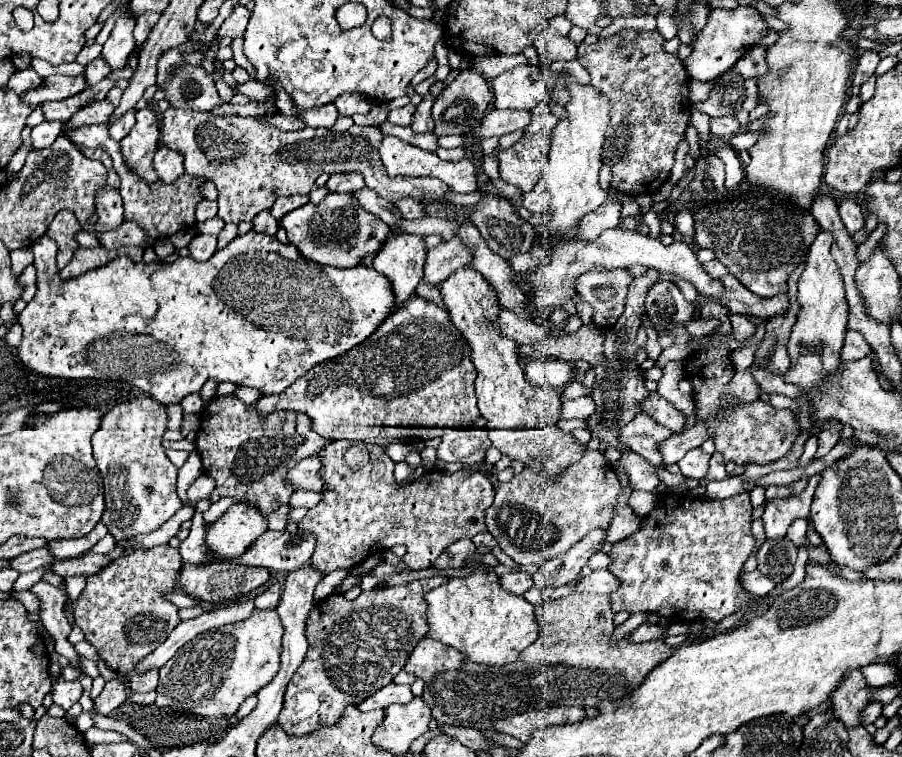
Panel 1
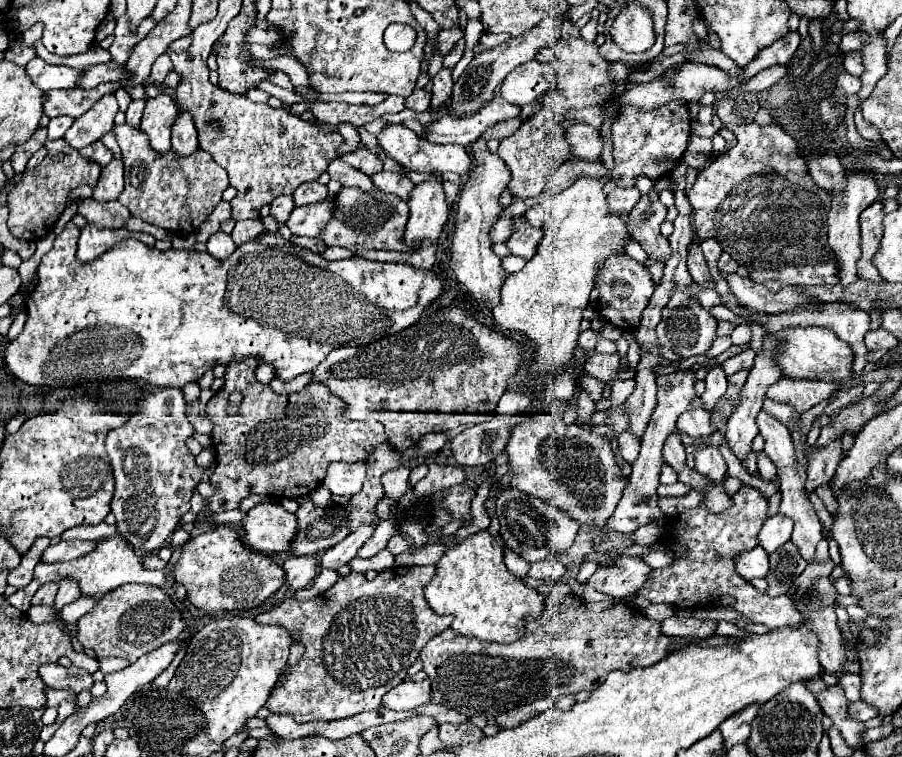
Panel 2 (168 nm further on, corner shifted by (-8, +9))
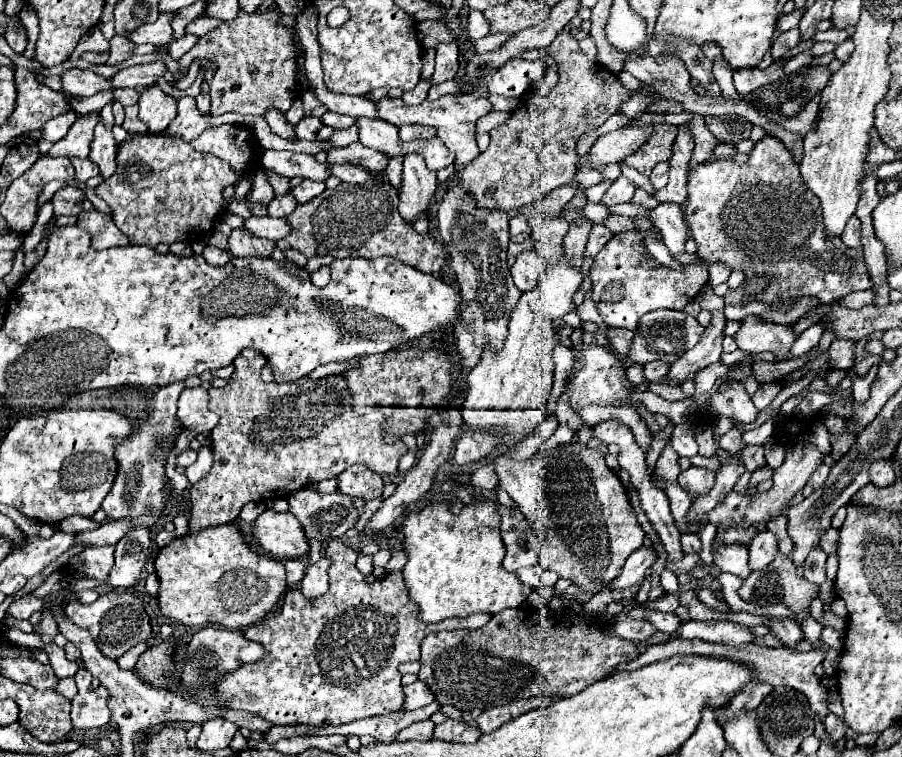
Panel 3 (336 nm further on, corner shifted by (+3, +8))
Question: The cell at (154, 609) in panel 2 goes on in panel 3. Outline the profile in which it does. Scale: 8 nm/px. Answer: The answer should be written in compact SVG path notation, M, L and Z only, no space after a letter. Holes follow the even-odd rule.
M125 590L105 592L89 606L73 600L73 602L67 604L65 614L73 624L89 630L95 644L97 644L97 648L107 658L113 658L113 660L123 656L129 648L133 648L133 646L137 646L141 642L147 642L151 638L151 624L149 624L149 616L147 616L147 612L143 608L141 598L131 594L131 592L125 592Z

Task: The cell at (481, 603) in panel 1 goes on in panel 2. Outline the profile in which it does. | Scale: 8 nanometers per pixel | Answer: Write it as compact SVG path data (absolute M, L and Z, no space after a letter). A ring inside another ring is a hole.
M478 531L474 535L468 535L464 541L456 541L454 535L442 535L436 533L438 543L446 547L444 555L436 561L436 573L430 579L430 583L424 587L424 599L438 615L452 615L452 629L460 635L472 635L486 641L498 641L498 643L512 643L522 635L522 627L526 627L526 621L522 617L526 615L530 619L538 619L542 615L544 607L544 595L536 589L526 587L520 579L516 579L504 563L504 541L500 537L494 537L486 531Z

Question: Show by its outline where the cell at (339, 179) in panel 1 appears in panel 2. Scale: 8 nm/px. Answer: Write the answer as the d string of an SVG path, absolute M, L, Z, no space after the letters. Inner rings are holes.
M358 147L356 151L344 155L342 161L348 163L348 165L352 165L352 167L358 167L366 175L374 175L374 173L382 171L382 159L378 155L374 155L366 147Z

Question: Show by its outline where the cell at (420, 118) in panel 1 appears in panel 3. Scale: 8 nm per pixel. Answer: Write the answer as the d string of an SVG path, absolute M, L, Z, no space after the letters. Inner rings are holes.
M455 42L439 44L437 46L437 58L435 58L435 72L431 76L431 82L437 84L437 82L451 80L459 70L457 56L459 56L459 50L457 50Z

